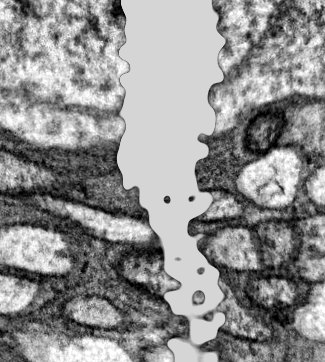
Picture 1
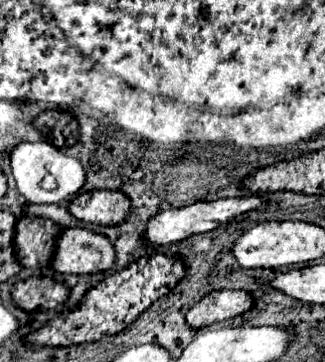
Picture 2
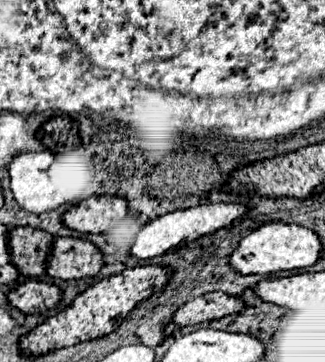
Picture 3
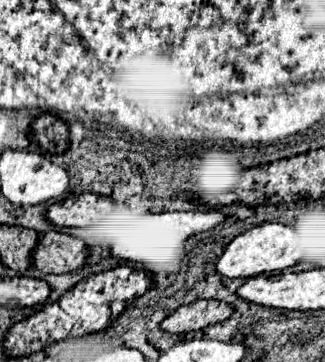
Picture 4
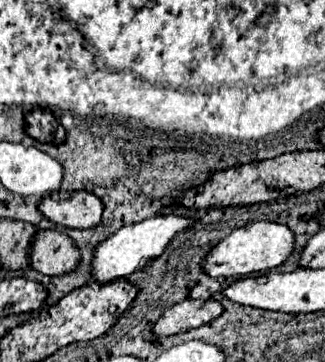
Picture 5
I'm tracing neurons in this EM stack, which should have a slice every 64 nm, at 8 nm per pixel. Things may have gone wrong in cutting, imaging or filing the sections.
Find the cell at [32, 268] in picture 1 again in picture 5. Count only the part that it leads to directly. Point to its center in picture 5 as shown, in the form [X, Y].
[255, 248]

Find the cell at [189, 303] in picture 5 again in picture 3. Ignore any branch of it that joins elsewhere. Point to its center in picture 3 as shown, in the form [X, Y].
[213, 306]

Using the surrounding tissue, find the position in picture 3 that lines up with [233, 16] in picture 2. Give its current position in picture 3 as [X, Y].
[246, 10]

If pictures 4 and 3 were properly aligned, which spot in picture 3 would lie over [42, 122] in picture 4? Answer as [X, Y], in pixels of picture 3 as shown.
[48, 123]

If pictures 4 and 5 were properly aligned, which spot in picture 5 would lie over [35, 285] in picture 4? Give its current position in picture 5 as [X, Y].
[40, 288]

